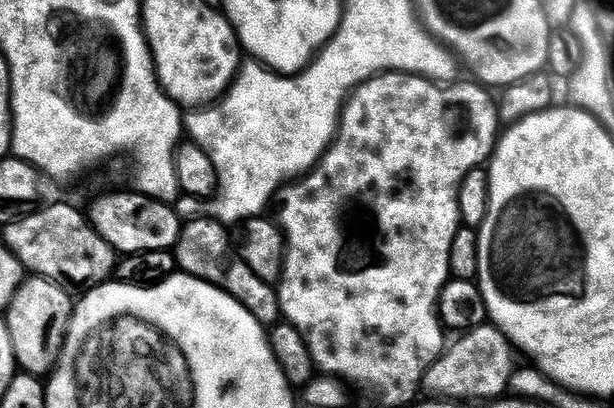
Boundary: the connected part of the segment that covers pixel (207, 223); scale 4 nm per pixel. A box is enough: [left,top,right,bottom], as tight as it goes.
[172,216,281,328]

